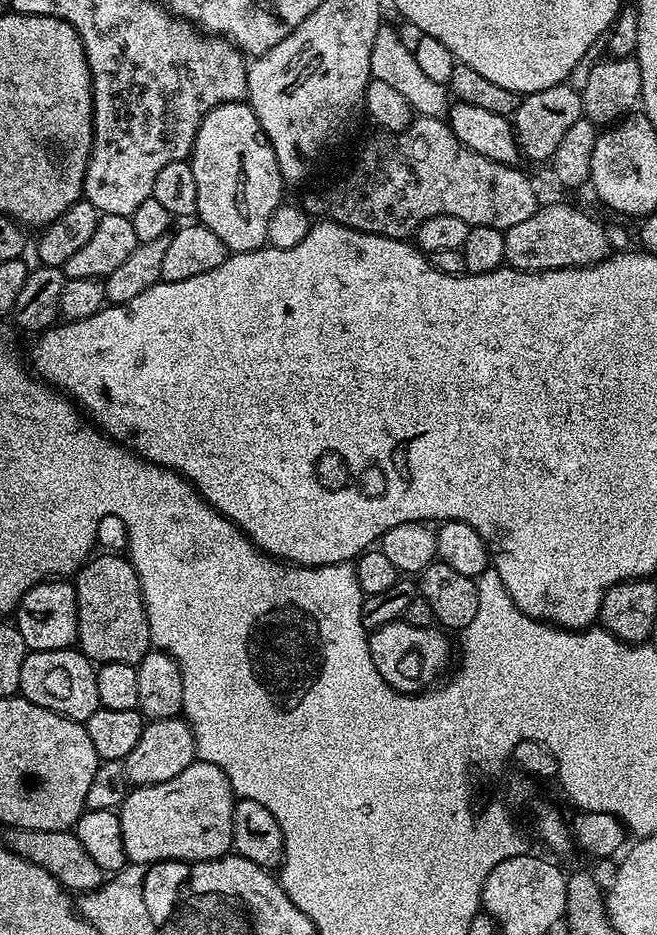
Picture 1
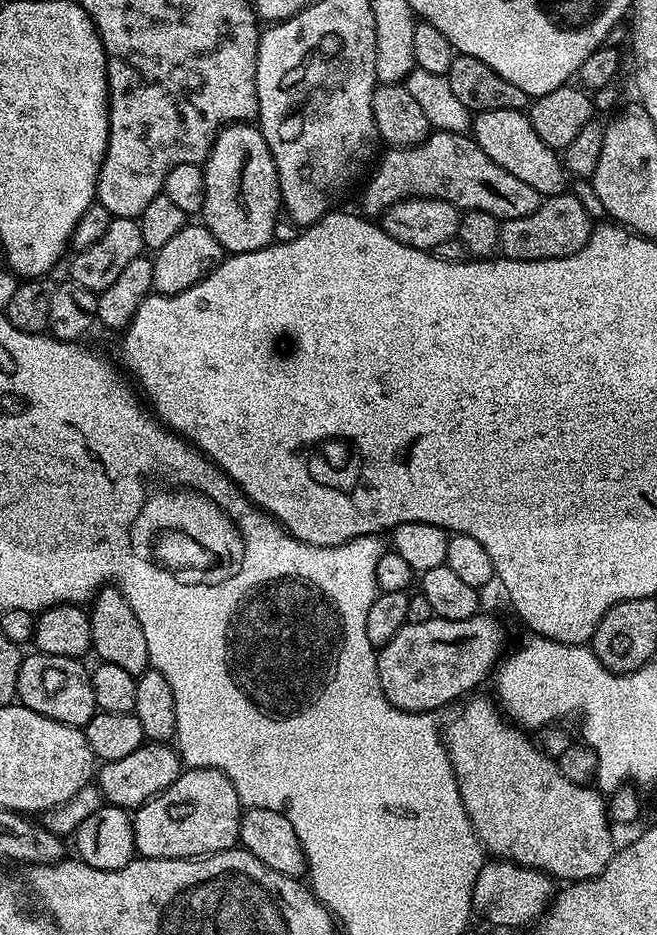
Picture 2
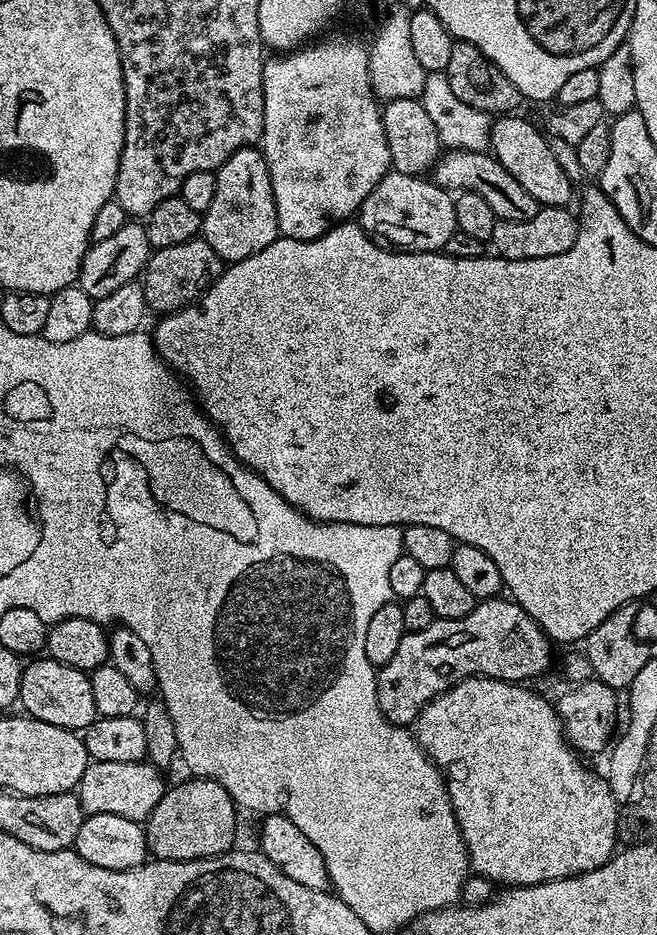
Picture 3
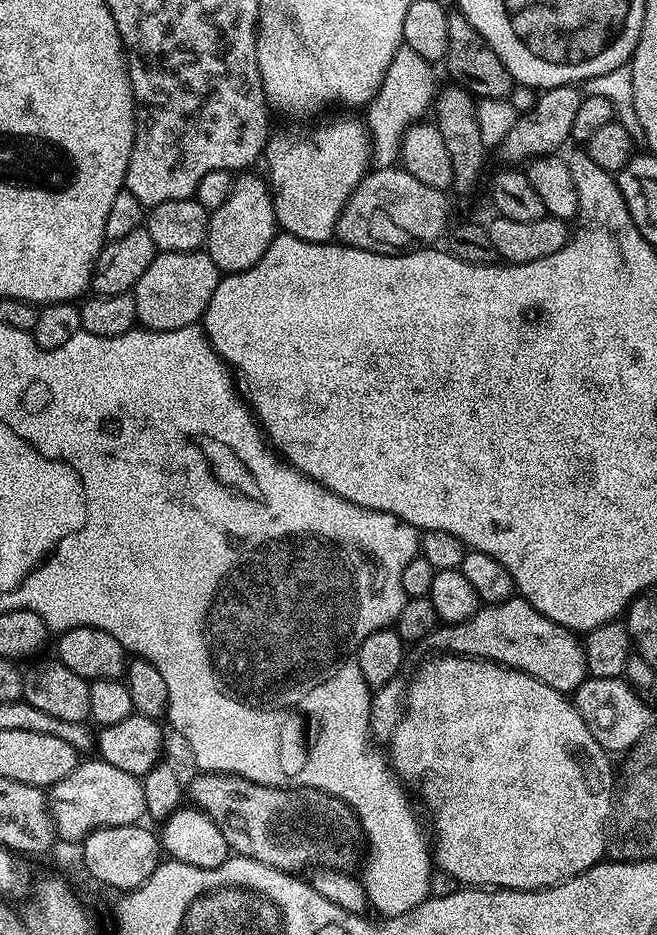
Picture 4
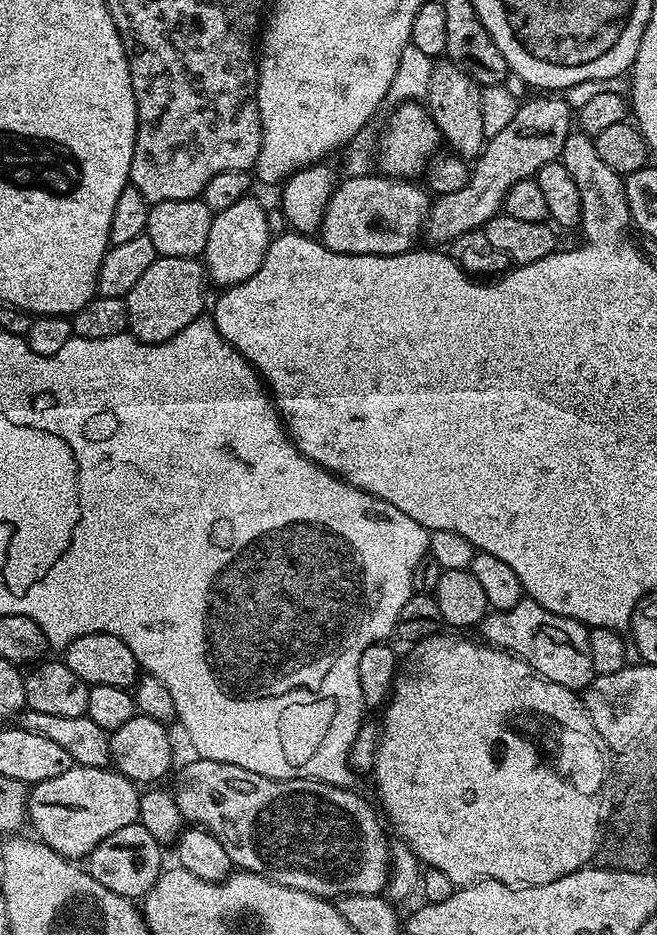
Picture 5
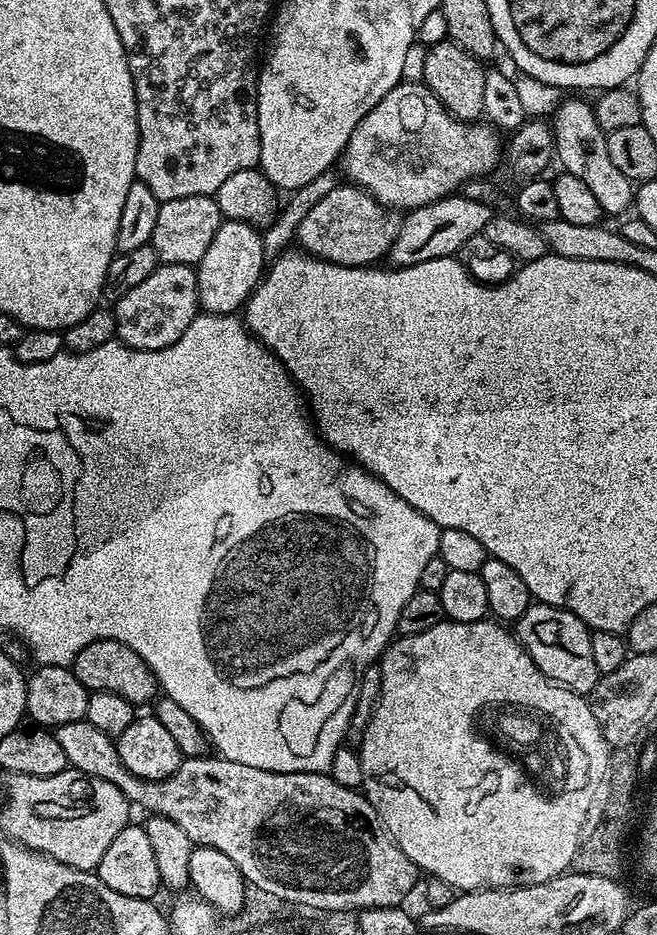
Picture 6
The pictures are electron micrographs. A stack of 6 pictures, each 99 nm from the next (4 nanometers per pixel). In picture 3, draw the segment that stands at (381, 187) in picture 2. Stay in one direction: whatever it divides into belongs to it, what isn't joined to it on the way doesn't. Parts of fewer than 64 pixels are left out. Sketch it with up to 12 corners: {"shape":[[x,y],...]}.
{"shape":[[445,151],[442,188],[479,194],[497,220],[541,207],[488,152]]}

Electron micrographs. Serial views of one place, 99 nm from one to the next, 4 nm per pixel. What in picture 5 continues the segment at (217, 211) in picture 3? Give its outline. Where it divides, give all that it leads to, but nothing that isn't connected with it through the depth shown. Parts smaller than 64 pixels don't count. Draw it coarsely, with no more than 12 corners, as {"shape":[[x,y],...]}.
{"shape":[[249,194],[215,213],[202,263],[221,289],[246,282],[274,239]]}

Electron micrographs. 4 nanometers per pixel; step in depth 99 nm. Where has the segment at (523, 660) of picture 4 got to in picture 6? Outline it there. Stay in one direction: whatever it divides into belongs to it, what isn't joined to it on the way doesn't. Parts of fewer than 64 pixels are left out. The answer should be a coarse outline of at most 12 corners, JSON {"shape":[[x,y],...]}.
{"shape":[[534,602],[514,635],[552,683],[587,697],[602,673],[592,632]]}

